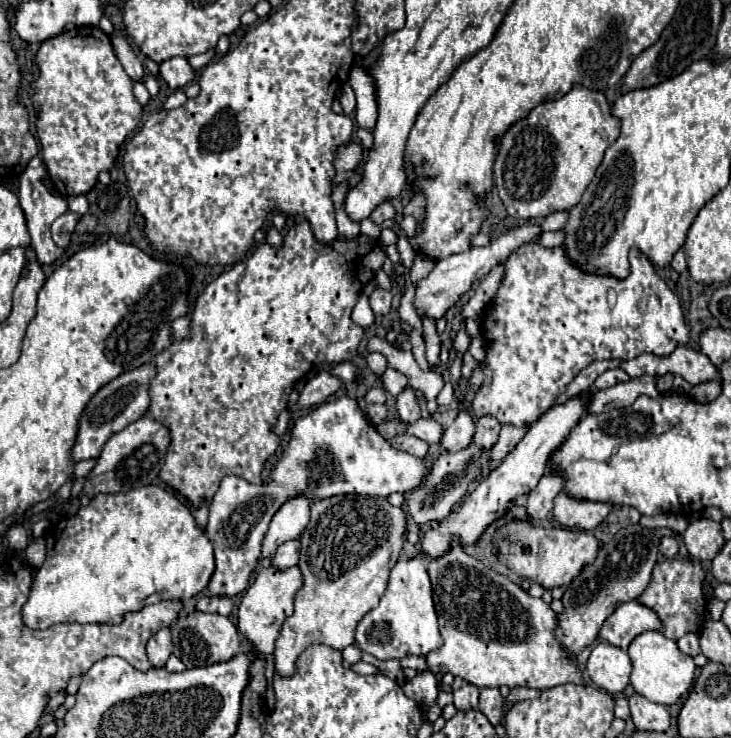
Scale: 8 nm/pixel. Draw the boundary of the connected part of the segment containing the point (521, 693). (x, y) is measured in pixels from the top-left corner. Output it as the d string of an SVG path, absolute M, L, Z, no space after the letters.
M516 687L511 689L507 698L504 699L504 711L505 713L515 704L517 701L526 699L534 699L539 697L540 690Z

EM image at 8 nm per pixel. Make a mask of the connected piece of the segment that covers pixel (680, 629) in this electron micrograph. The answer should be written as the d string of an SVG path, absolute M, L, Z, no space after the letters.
M665 559L655 565L651 583L639 597L639 601L651 607L663 623L663 633L669 639L679 639L689 631L699 631L705 621L705 599L703 599L705 571L701 563L691 559Z

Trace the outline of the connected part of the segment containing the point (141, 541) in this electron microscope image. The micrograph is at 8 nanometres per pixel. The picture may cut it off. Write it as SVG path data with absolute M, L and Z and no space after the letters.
M143 485L143 489L131 489L131 493L97 493L87 507L81 507L73 517L61 521L61 525L57 523L55 527L51 527L45 533L45 541L47 541L47 559L37 569L37 575L35 575L35 581L29 593L29 601L23 607L23 621L31 629L47 629L55 623L119 623L123 619L123 613L139 611L145 605L153 605L153 603L167 601L167 599L181 599L181 601L191 599L193 595L201 593L207 587L215 571L213 545L207 537L207 531L197 527L195 517L189 509L189 503L181 499L177 493L167 491L159 485Z

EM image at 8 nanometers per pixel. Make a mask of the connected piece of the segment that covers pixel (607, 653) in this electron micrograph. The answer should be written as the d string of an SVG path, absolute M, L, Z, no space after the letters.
M601 641L591 649L587 675L599 689L605 689L609 695L617 695L629 683L631 659L623 649Z

